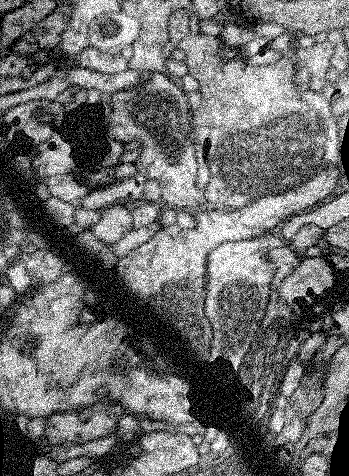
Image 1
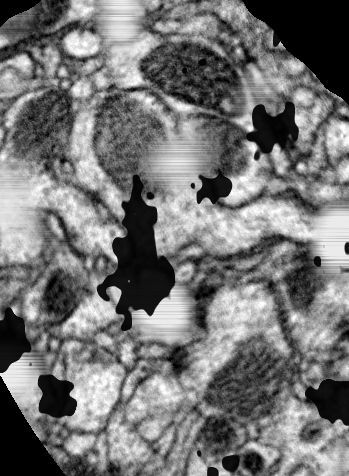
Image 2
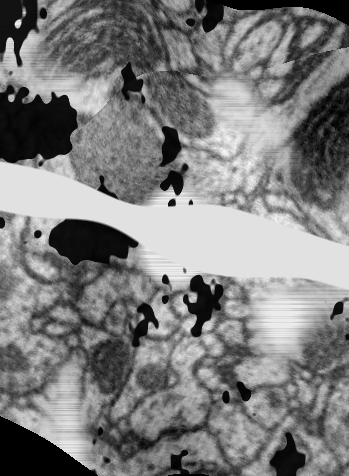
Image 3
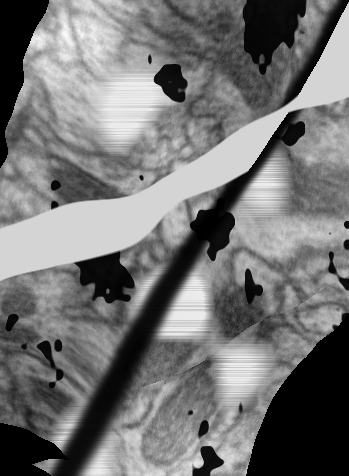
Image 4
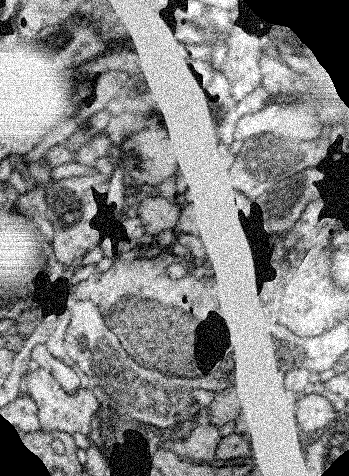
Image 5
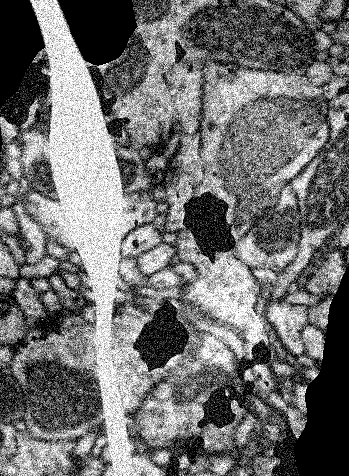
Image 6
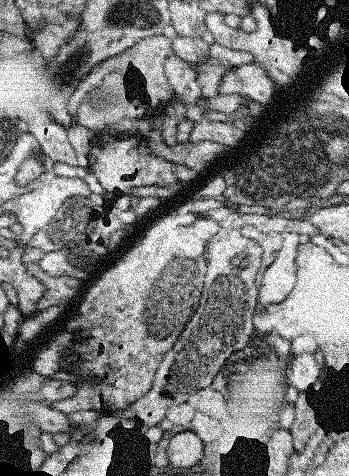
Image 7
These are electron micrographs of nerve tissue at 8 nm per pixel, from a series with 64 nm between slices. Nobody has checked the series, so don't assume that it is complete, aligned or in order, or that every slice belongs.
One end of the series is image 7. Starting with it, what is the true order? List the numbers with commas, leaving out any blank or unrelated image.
7, 5, 1, 3, 4, 2, 6

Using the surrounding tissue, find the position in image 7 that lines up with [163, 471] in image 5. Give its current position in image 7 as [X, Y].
[287, 441]

